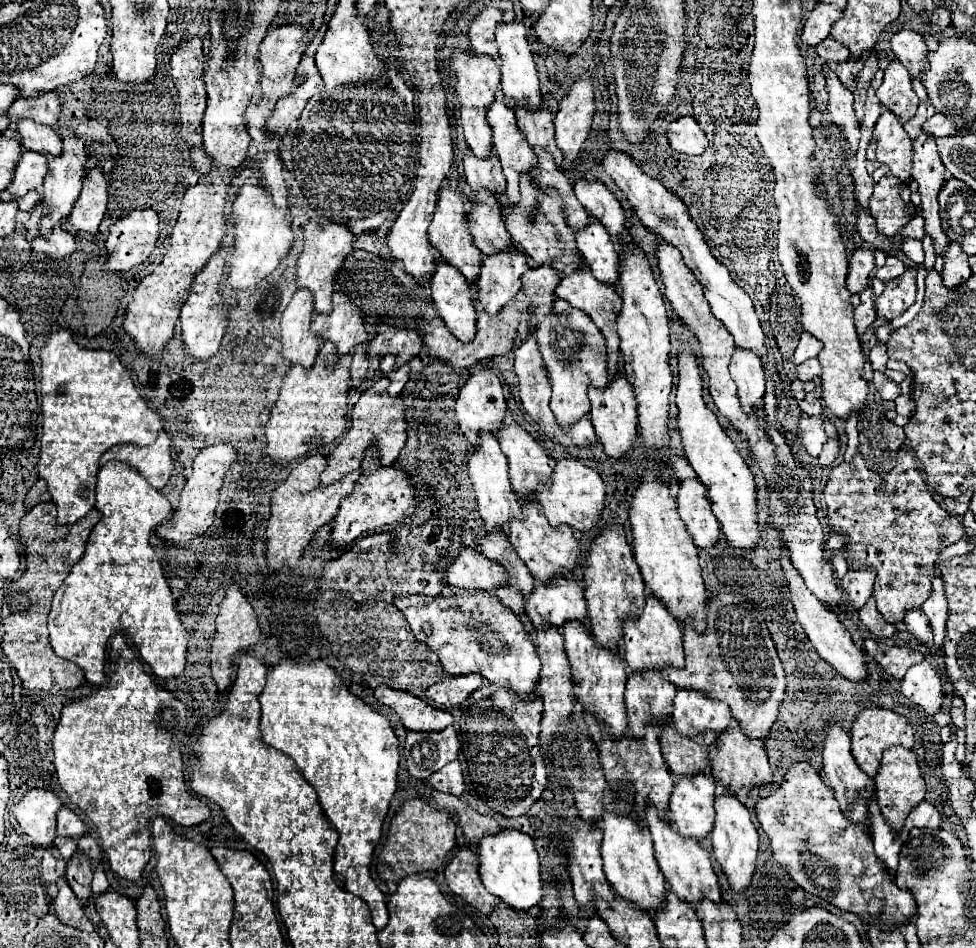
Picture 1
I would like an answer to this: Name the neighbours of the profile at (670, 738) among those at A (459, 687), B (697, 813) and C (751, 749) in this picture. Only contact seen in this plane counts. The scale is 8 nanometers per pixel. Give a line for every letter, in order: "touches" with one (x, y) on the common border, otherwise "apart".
A: apart
B: touches (689, 776)
C: touches (708, 750)

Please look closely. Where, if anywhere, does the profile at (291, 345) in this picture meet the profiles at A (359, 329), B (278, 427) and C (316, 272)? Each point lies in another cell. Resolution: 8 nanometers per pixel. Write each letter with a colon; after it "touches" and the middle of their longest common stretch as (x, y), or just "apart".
A: touches (313, 331)
B: touches (314, 359)
C: touches (312, 296)

